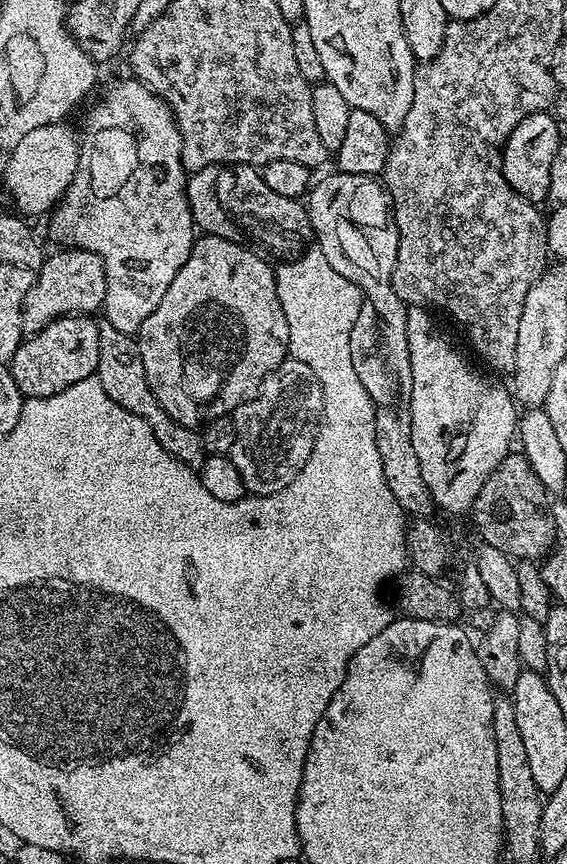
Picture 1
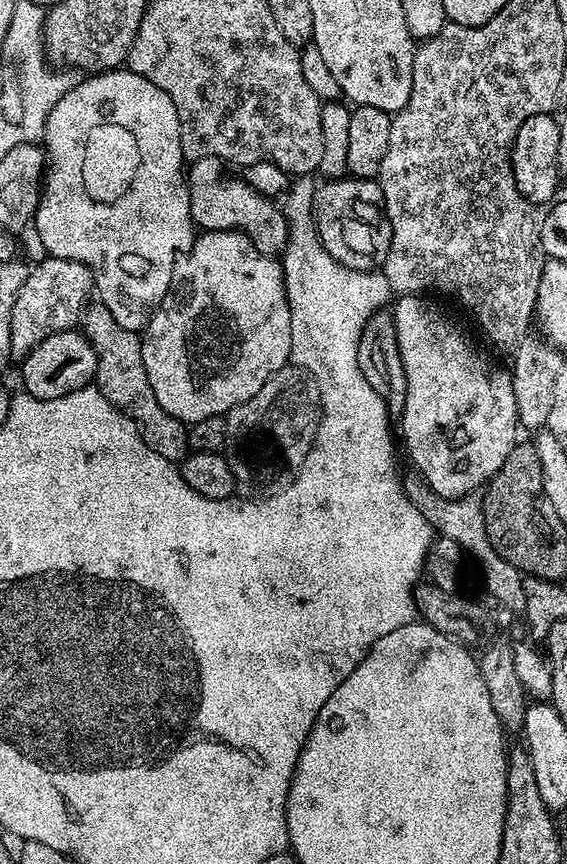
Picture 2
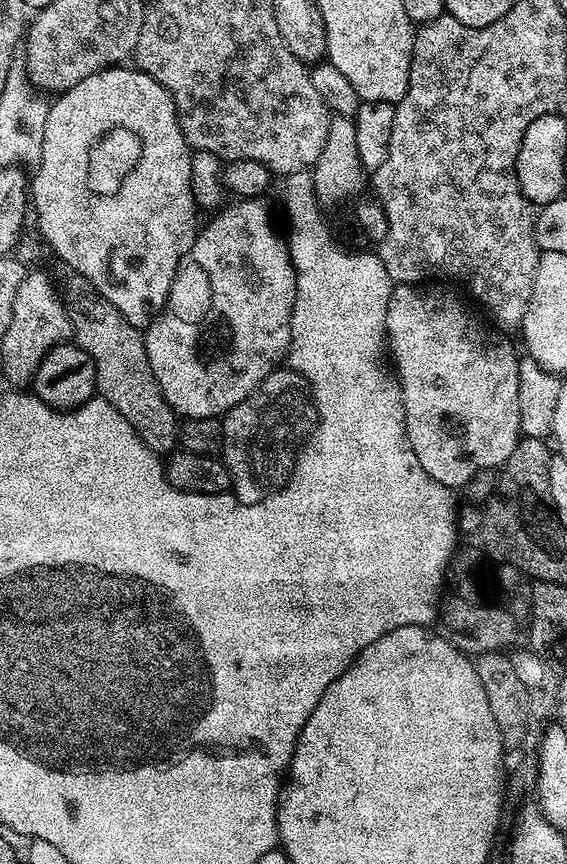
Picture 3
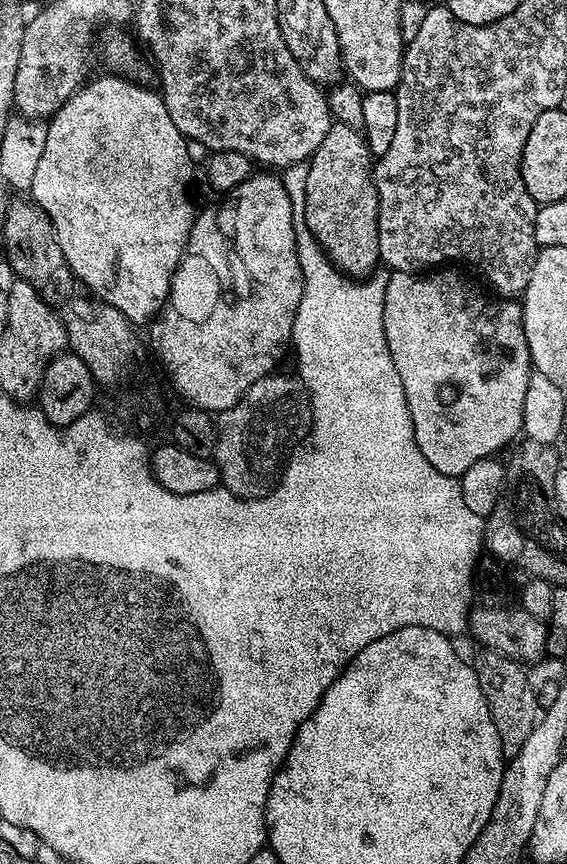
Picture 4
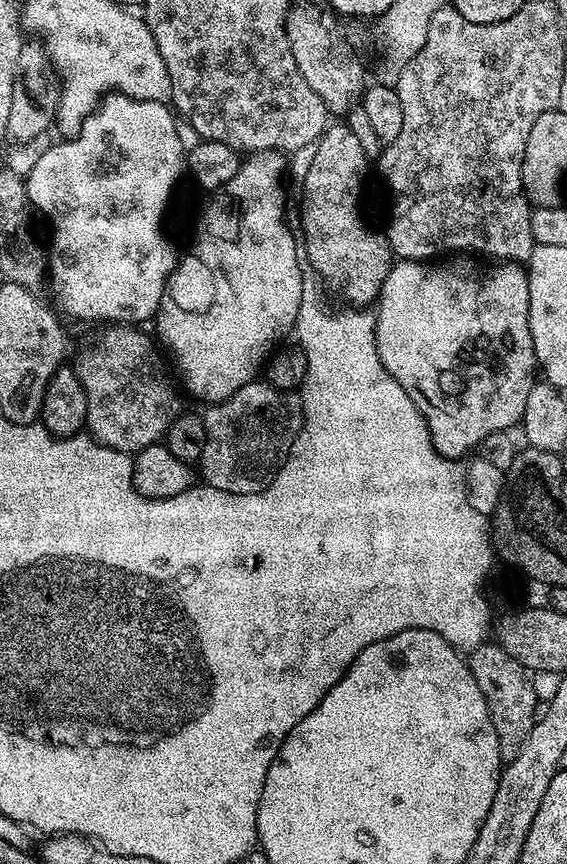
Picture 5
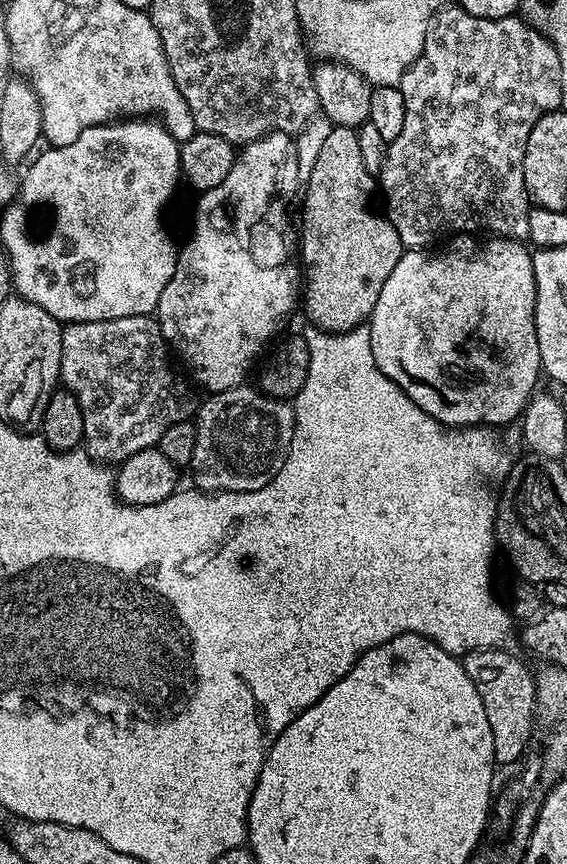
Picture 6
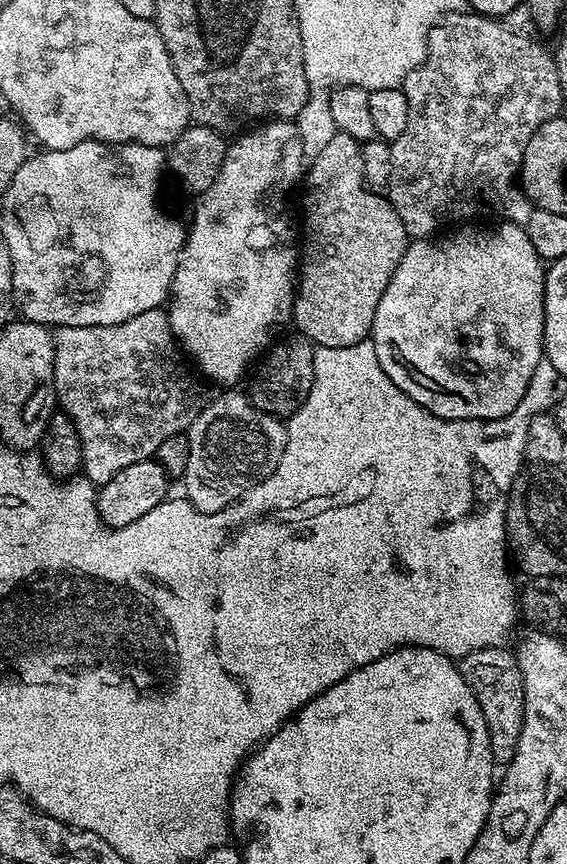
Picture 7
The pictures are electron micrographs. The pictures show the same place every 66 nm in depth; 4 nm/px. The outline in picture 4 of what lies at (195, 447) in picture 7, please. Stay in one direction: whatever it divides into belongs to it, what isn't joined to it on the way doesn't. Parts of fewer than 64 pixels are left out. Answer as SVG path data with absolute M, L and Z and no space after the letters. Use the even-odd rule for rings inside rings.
M273 374L264 376L230 410L219 413L216 421L216 455L214 457L220 471L220 482L228 491L239 496L242 500L256 500L272 491L279 481L281 472L292 449L297 447L307 437L308 430L312 426L312 403L308 397L308 389L303 380L292 376L280 376Z

